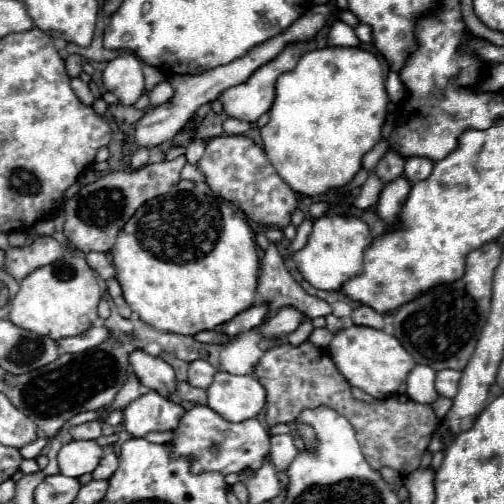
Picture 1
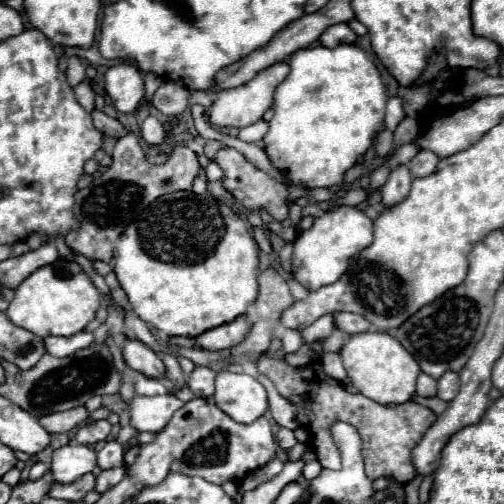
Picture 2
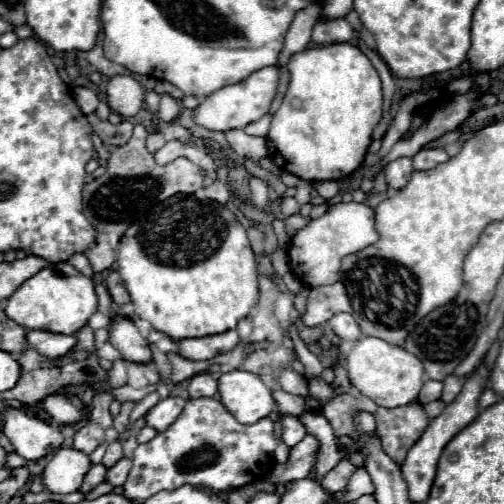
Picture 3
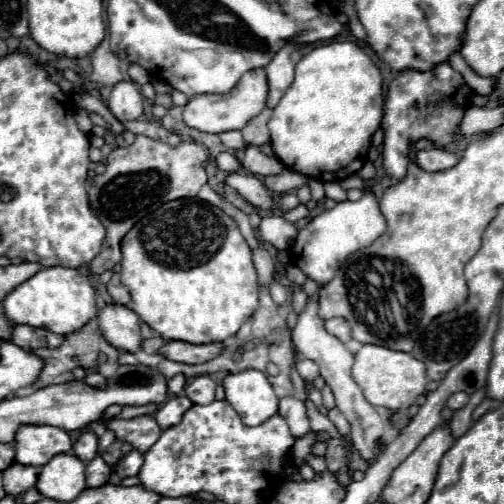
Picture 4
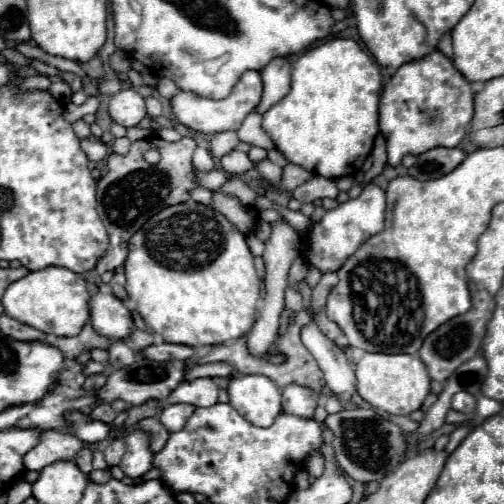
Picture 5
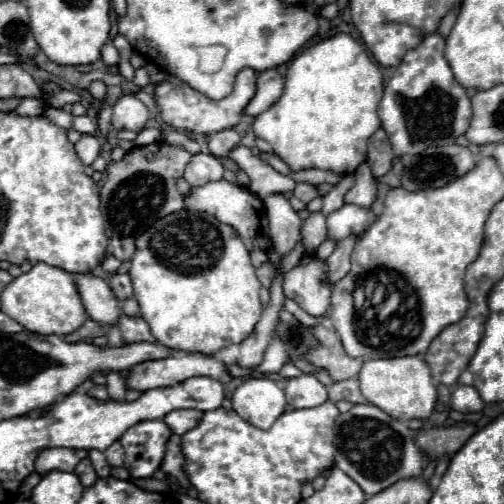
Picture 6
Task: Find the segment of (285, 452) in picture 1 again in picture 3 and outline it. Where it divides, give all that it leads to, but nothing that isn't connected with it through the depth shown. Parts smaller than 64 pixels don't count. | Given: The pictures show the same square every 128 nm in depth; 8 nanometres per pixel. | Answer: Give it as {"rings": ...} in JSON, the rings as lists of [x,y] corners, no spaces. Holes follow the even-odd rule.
{"rings":[[[284,416],[280,418],[280,426],[282,426],[282,440],[286,446],[296,446],[304,436],[306,436],[306,428],[302,426],[302,422],[294,416]]]}

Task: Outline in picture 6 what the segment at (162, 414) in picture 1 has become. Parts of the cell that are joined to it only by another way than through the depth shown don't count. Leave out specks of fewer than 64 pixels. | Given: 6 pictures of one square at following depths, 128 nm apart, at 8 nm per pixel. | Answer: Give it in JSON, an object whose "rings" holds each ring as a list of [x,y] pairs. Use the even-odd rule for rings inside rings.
{"rings":[[[176,410],[176,412],[168,412],[168,416],[164,416],[164,422],[174,434],[182,436],[190,428],[194,428],[200,418],[202,418],[200,410]]]}

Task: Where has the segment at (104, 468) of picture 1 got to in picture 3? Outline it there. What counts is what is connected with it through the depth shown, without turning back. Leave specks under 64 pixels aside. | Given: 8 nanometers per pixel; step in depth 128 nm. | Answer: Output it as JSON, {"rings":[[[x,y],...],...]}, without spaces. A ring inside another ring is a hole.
{"rings":[[[110,442],[108,450],[106,450],[104,458],[102,458],[102,464],[106,468],[112,468],[120,458],[122,458],[122,446],[120,446],[120,442]]]}

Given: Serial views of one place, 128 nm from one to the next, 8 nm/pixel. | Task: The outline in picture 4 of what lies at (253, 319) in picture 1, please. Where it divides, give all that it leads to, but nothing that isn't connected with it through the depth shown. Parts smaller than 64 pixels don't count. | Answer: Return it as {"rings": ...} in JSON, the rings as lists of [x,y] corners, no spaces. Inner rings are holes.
{"rings":[[[168,342],[160,354],[166,356],[168,360],[174,362],[184,362],[184,364],[202,364],[212,358],[216,358],[222,352],[220,342],[212,344],[190,344],[190,342]]]}

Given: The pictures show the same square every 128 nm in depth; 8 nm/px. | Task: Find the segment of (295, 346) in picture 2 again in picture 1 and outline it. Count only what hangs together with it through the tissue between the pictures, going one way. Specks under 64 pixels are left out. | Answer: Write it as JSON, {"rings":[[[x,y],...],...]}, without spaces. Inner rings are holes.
{"rings":[[[304,320],[286,340],[290,342],[290,344],[294,344],[294,346],[298,346],[298,344],[302,344],[304,340],[308,340],[308,336],[310,336],[310,332],[314,330],[314,326],[312,326],[312,322],[310,320]]]}

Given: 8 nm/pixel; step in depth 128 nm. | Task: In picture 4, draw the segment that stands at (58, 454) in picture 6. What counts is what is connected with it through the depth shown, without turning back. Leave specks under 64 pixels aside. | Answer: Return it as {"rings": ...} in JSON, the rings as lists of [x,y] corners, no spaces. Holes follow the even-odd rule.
{"rings":[[[22,424],[16,430],[16,462],[26,466],[44,466],[50,458],[70,452],[72,440],[66,430],[56,426]]]}

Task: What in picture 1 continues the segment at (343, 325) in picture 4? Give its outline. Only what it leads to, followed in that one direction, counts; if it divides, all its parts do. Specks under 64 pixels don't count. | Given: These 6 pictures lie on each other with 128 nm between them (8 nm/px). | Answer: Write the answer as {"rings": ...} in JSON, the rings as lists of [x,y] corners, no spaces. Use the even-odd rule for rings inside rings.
{"rings":[[[358,306],[352,314],[352,322],[360,324],[360,326],[370,326],[370,328],[384,328],[384,316],[380,312],[376,312],[374,308],[368,306]]]}

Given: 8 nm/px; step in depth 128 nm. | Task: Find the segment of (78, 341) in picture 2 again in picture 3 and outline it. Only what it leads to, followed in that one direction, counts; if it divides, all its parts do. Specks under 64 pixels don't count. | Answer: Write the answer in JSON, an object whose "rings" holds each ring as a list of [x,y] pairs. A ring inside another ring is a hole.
{"rings":[[[30,330],[26,334],[26,340],[36,352],[40,352],[42,356],[48,356],[48,358],[60,358],[72,346],[76,346],[74,336],[64,336],[64,334],[44,332],[44,330]]]}

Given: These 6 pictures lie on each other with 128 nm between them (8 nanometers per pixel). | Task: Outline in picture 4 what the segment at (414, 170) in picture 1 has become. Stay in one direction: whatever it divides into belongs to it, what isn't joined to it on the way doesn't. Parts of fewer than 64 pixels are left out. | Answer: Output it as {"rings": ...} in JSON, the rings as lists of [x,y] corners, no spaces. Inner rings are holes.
{"rings":[[[442,148],[420,150],[416,154],[416,164],[426,172],[438,172],[438,170],[452,168],[456,162],[458,162],[458,156],[448,150],[442,150]]]}

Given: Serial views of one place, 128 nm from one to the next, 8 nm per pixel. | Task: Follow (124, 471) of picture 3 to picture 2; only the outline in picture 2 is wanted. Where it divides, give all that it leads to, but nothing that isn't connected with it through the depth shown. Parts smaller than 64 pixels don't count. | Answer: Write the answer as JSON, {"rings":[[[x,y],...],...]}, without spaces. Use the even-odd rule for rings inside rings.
{"rings":[[[120,466],[120,468],[110,468],[110,470],[102,470],[100,474],[98,474],[98,478],[96,478],[96,486],[94,486],[94,490],[98,492],[98,494],[104,494],[106,490],[110,490],[112,486],[116,486],[122,478],[124,478],[124,468]]]}

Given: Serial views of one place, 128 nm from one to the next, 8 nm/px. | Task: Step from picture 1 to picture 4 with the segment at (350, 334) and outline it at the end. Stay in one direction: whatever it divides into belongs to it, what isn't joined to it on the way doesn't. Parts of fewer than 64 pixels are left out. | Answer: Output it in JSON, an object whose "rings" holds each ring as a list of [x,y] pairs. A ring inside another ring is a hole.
{"rings":[[[364,344],[356,352],[352,378],[362,388],[364,398],[372,406],[382,406],[392,412],[400,408],[410,408],[416,402],[416,398],[426,392],[426,384],[428,384],[424,362],[416,360],[408,352],[396,352],[384,346],[376,346],[376,344]]]}

